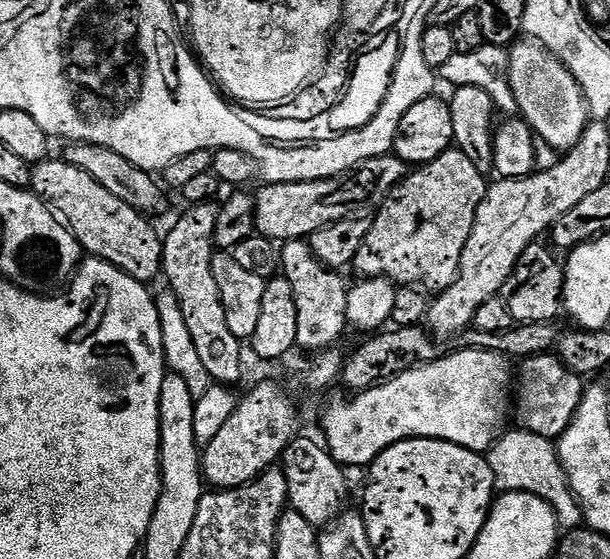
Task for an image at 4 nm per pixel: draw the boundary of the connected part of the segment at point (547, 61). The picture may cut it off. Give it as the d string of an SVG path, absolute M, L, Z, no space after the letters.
M518 42L509 49L510 65L508 78L512 86L512 94L516 94L517 113L526 125L532 129L535 137L542 140L550 148L559 148L559 153L565 154L574 148L584 134L588 123L588 107L582 94L581 86L574 80L573 74L563 67L561 61L539 43Z

